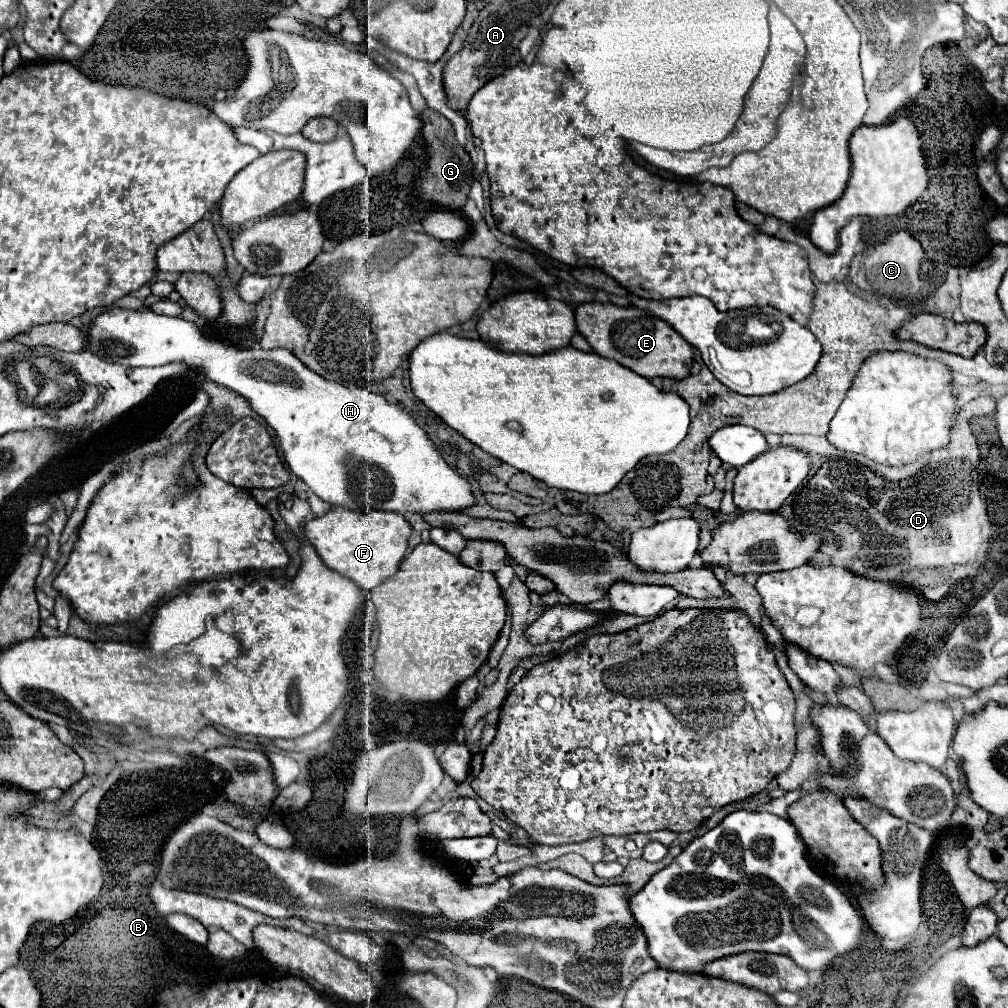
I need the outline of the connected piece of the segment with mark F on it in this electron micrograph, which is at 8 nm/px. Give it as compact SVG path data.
M333 508L325 516L307 520L305 536L315 546L325 566L371 592L399 570L407 552L411 524L395 512L351 512L347 508Z

